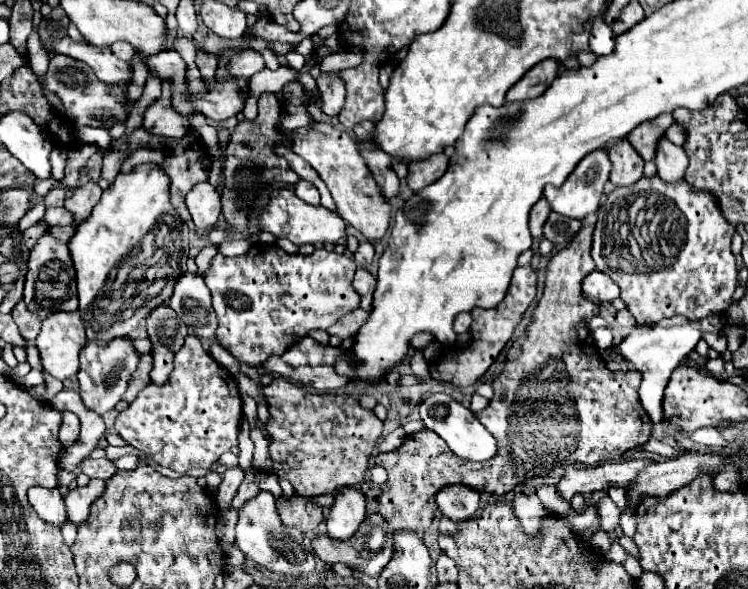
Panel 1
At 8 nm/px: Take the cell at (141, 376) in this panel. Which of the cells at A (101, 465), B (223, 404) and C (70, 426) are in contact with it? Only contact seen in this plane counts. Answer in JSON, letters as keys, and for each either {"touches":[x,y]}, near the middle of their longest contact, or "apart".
{"A":"apart","B":{"touches":[139,392]},"C":"apart"}

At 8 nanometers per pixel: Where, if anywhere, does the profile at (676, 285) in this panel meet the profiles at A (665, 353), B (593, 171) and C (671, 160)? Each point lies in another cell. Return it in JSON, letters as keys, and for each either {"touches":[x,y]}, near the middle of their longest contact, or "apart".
{"A":{"touches":[706,316]},"B":{"touches":[600,203]},"C":{"touches":[668,182]}}

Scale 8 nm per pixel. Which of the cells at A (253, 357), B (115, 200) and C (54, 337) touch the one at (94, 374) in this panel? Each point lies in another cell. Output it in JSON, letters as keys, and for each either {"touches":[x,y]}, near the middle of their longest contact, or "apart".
{"A":"apart","B":{"touches":[107,340]},"C":{"touches":[79,355]}}

